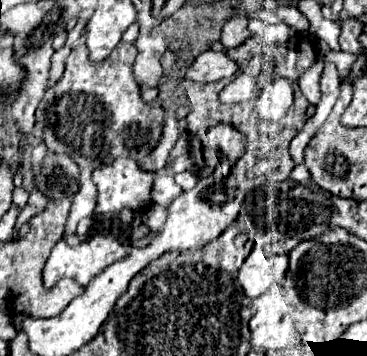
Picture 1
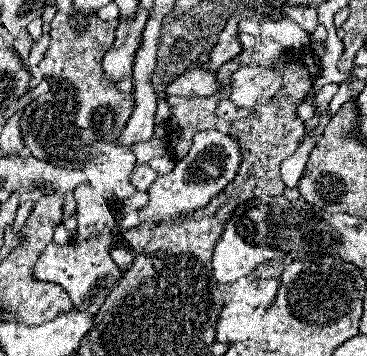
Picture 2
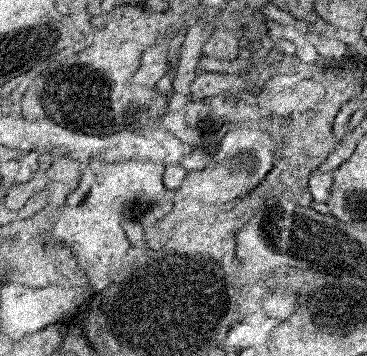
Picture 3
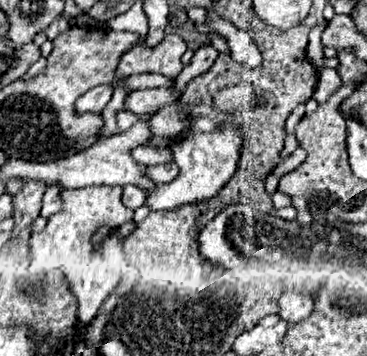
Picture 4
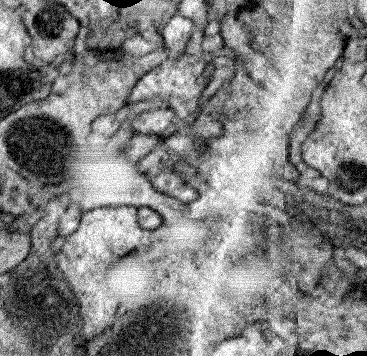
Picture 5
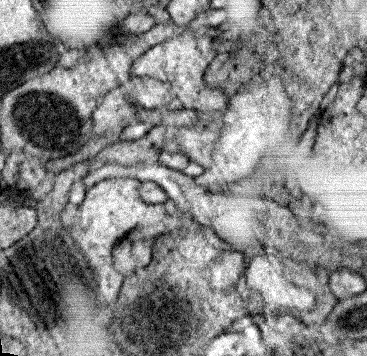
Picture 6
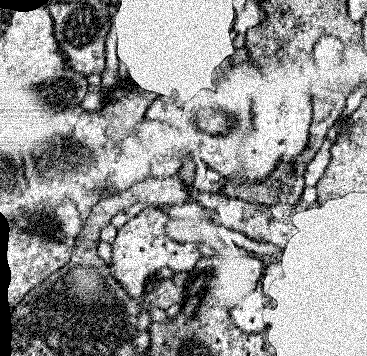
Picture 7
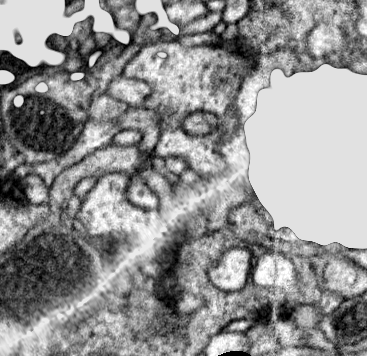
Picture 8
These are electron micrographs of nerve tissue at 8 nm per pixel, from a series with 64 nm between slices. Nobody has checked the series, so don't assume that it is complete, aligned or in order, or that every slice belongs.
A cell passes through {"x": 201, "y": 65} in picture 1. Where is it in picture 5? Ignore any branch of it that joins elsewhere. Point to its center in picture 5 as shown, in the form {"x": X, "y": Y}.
{"x": 154, "y": 122}

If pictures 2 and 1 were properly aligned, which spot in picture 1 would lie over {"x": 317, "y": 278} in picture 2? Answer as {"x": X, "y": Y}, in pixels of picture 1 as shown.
{"x": 328, "y": 258}

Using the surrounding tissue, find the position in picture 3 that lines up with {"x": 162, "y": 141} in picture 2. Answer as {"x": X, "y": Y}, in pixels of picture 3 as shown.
{"x": 194, "y": 139}

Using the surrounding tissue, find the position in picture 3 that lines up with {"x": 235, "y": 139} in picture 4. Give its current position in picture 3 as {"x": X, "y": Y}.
{"x": 282, "y": 130}

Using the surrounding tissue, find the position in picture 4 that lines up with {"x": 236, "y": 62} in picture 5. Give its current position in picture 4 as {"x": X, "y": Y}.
{"x": 220, "y": 41}

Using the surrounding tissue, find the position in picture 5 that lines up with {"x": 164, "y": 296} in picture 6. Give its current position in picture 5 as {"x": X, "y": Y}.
{"x": 160, "y": 322}

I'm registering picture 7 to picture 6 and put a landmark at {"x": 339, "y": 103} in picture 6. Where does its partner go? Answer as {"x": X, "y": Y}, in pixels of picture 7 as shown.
{"x": 358, "y": 111}

